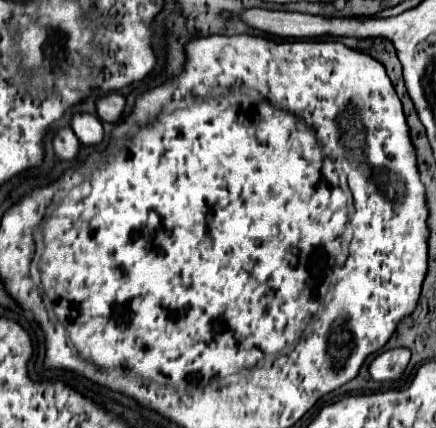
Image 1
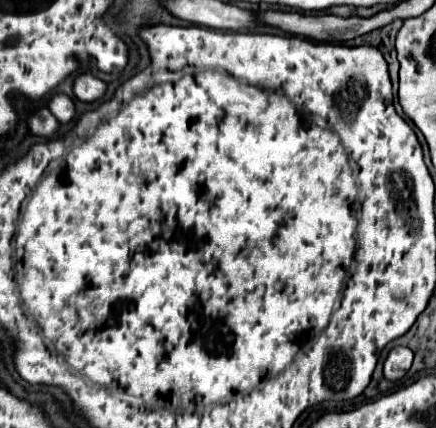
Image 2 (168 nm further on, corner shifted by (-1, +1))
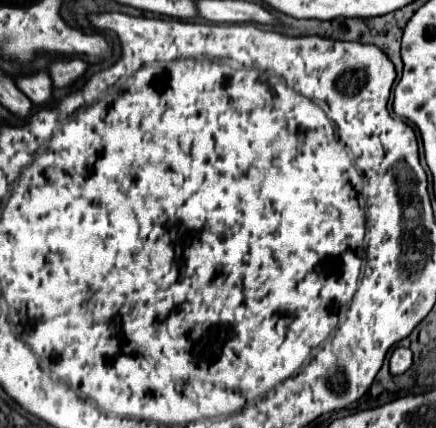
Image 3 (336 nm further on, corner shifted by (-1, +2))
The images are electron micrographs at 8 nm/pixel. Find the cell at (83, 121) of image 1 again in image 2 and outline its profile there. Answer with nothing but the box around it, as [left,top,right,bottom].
[49,93,77,125]

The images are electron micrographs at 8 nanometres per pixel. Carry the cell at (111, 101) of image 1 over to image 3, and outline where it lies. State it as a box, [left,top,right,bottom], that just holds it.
[49,58,87,88]

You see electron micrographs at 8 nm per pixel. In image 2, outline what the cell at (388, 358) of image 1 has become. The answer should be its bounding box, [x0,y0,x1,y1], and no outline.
[383,347,413,381]

